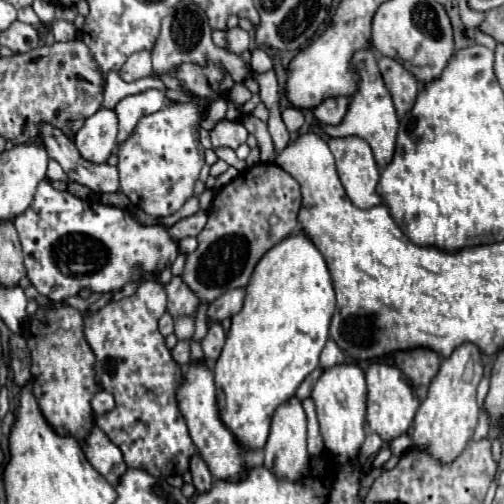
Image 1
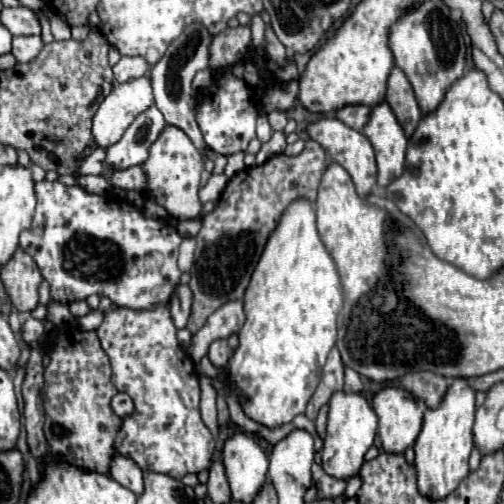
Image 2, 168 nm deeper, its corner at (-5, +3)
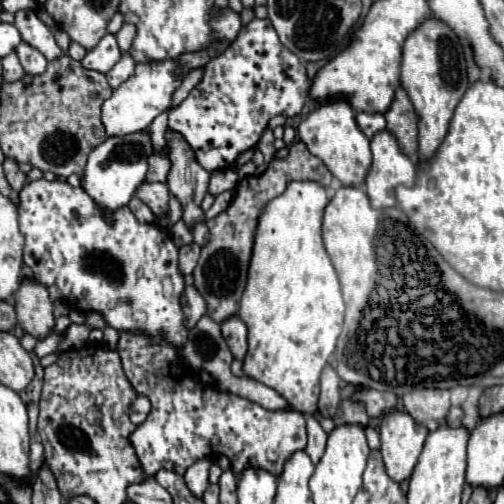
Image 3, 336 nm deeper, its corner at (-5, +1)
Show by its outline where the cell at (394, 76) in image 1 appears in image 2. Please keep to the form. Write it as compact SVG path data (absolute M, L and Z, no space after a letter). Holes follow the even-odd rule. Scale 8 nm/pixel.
M394 67L390 71L386 101L390 103L400 125L404 127L406 137L410 137L410 133L414 133L414 129L422 117L422 109L414 97L414 91L412 91L412 85L410 85L406 73L400 67Z

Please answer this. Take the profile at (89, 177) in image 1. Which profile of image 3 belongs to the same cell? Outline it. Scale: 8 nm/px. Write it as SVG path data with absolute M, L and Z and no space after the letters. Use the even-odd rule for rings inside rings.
M142 183L142 187L138 187L136 197L142 199L154 215L162 217L166 215L168 209L168 201L170 201L170 193L168 193L168 185L166 183Z

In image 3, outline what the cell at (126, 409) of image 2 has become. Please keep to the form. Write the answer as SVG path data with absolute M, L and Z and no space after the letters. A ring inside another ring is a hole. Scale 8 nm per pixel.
M140 395L140 397L132 403L132 407L130 407L130 419L132 419L136 425L142 425L142 423L146 421L150 409L152 409L150 399L144 397L144 395Z

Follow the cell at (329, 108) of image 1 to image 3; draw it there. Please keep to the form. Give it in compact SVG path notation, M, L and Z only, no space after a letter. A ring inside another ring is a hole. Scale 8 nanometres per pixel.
M358 113L356 121L368 139L372 139L378 131L386 129L386 121L382 113Z

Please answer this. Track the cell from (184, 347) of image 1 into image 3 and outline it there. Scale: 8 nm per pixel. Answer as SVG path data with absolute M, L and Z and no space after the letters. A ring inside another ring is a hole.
M302 141L290 145L290 153L286 159L272 159L270 167L260 177L254 177L254 185L248 179L242 179L236 187L230 207L222 211L218 217L206 221L210 229L210 241L202 247L200 261L194 269L194 287L204 295L208 303L208 317L214 319L216 323L222 323L238 313L240 297L246 287L246 271L250 263L254 229L260 211L268 201L278 197L286 189L286 185L294 179L314 179L324 187L328 187L332 181L332 175L326 169L326 165L318 157L310 155L310 151Z

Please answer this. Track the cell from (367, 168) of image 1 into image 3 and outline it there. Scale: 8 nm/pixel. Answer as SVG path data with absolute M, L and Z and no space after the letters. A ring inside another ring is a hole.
M330 99L326 103L318 103L314 111L298 125L298 137L308 147L308 151L324 161L328 171L338 177L342 185L360 185L366 179L366 173L372 163L370 141L360 131L356 123L356 113L350 107L348 99Z

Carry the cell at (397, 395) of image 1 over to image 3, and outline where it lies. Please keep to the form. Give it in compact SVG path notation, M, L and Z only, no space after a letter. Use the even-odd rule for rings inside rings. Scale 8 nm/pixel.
M392 411L382 417L380 453L390 479L396 483L410 479L422 453L426 435L426 427L418 427L410 415L406 415L406 411Z

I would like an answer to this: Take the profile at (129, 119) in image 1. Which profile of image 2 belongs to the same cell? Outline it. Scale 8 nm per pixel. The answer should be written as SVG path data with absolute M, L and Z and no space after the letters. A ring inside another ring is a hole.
M156 105L148 107L132 121L122 139L106 149L106 163L118 169L142 165L142 161L146 159L146 149L158 137L162 125L164 125L164 115L160 113L160 109Z

